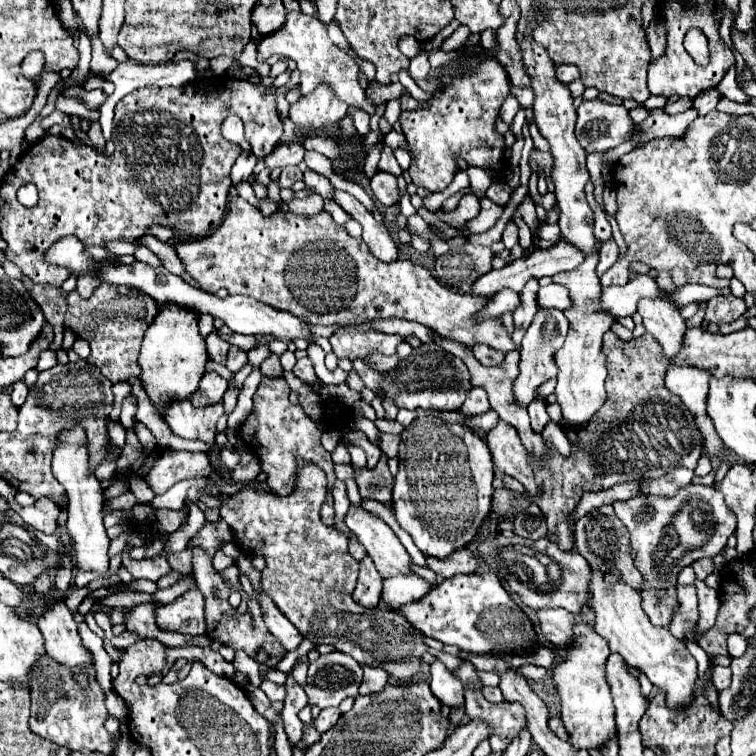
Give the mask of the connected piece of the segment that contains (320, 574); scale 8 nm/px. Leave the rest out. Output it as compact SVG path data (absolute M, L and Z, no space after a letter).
M302 463L298 469L296 491L288 497L278 497L264 487L246 487L232 495L222 507L220 517L234 529L236 545L252 555L266 557L266 569L262 571L262 587L278 609L294 623L294 627L316 645L334 645L338 651L354 657L360 665L382 665L388 675L400 683L410 681L422 669L422 653L426 653L424 635L416 631L402 615L390 609L364 609L352 601L352 589L358 577L358 563L348 553L348 537L336 527L326 527L320 519L320 505L326 497L326 475L312 463Z

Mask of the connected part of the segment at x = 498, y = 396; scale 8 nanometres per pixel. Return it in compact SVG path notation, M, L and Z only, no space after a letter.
M434 335L432 341L438 343L444 351L448 351L448 353L452 353L452 355L456 355L456 357L460 357L460 359L464 361L464 365L466 365L468 371L470 371L470 385L472 385L472 387L482 387L482 389L488 393L490 405L492 405L492 409L498 413L498 417L502 417L504 421L508 421L510 425L516 427L516 431L518 431L518 435L520 435L520 439L522 439L522 445L524 445L530 453L534 453L538 459L544 459L544 457L546 457L546 445L544 445L542 435L538 435L538 433L532 431L526 409L522 409L522 405L514 405L512 383L514 383L514 377L518 377L518 357L520 357L520 353L512 351L510 355L506 355L506 359L502 361L502 365L498 365L498 367L484 367L484 365L478 365L478 361L472 357L470 349L466 349L464 345L456 343L456 341L452 341L452 339L440 337L440 335Z

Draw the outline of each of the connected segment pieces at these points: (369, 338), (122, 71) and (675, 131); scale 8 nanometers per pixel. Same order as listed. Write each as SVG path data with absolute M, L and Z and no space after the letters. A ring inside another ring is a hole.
M338 329L330 337L332 349L338 359L360 359L372 351L378 351L382 355L394 355L396 345L402 343L400 335L386 335L376 329Z
M134 61L118 63L118 67L102 77L116 85L116 99L142 89L142 87L182 87L196 79L192 61L162 63L162 65L138 65Z
M648 109L648 117L640 123L634 125L634 133L630 133L628 139L640 135L640 141L636 143L636 147L658 139L658 137L682 137L682 133L686 131L686 127L698 117L696 109L688 109L684 113L678 115L668 115L664 109Z

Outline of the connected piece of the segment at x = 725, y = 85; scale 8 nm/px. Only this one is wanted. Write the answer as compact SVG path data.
M734 64L724 75L717 89L721 96L725 96L731 101L737 103L748 103L750 97L747 96L738 86L736 81L736 64Z

